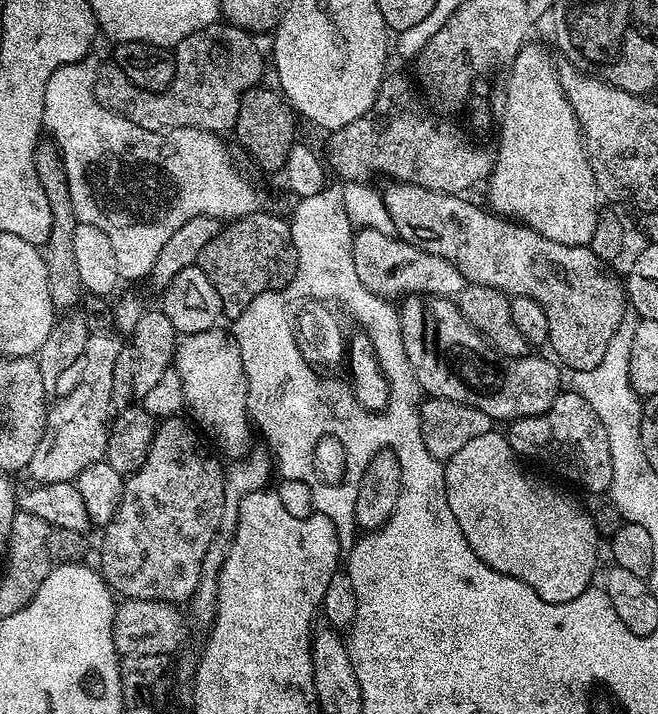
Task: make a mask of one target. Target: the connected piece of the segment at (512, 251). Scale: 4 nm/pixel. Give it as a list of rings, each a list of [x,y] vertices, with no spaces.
[[[392,182],[388,185],[389,188],[383,189],[382,195],[399,239],[438,258],[446,258],[446,262],[453,264],[463,274],[467,283],[494,286],[510,298],[534,298],[534,302],[546,310],[546,322],[550,325],[547,347],[552,348],[551,355],[565,369],[572,368],[573,373],[585,372],[602,362],[606,346],[610,346],[610,338],[614,338],[614,330],[618,330],[626,315],[625,281],[620,276],[616,277],[608,269],[609,265],[592,253],[591,247],[550,242],[550,238],[542,238],[542,234],[532,228],[525,228],[519,222],[493,214],[487,207],[484,209],[471,204],[464,200],[466,198],[463,195],[435,192],[407,183]]]

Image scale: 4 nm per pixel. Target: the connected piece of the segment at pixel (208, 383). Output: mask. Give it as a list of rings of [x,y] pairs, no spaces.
[[[220,328],[210,331],[200,331],[193,336],[185,337],[177,345],[174,357],[174,370],[179,374],[182,382],[183,396],[187,411],[190,410],[193,423],[207,436],[212,438],[211,443],[219,450],[228,452],[232,460],[239,460],[246,456],[250,444],[250,430],[252,424],[248,410],[249,380],[246,365],[240,346]]]

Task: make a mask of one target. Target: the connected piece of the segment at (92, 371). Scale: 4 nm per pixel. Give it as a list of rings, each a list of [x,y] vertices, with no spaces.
[[[100,332],[89,335],[86,350],[78,354],[78,362],[66,370],[62,384],[68,387],[56,401],[48,404],[48,416],[44,420],[44,433],[34,449],[26,472],[35,483],[75,481],[86,466],[105,459],[110,439],[105,436],[103,418],[105,403],[108,401],[110,382],[114,382],[114,362],[122,355],[120,340]]]

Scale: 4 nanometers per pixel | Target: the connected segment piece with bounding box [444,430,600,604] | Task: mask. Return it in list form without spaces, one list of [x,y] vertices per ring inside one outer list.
[[[493,430],[466,442],[466,446],[462,446],[462,450],[458,450],[458,454],[444,464],[444,493],[446,502],[450,502],[450,516],[458,518],[458,526],[462,526],[462,534],[470,550],[474,550],[486,566],[526,582],[526,586],[530,586],[530,590],[546,602],[570,602],[593,583],[592,571],[596,568],[600,532],[595,522],[570,497],[544,484],[535,484],[524,473],[523,466],[503,431]]]

